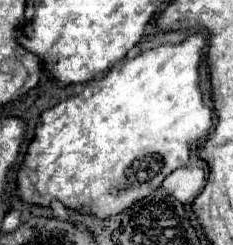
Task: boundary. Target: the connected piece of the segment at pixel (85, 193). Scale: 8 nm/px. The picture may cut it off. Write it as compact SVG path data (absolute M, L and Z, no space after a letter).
M196 32L180 44L162 44L146 50L136 58L114 66L102 78L84 84L84 90L78 96L46 110L40 116L34 140L18 170L18 194L22 200L50 206L56 198L68 208L90 212L102 220L122 212L136 200L146 198L170 172L188 164L192 150L208 138L212 128L212 110L204 104L198 74L206 42L206 36Z

